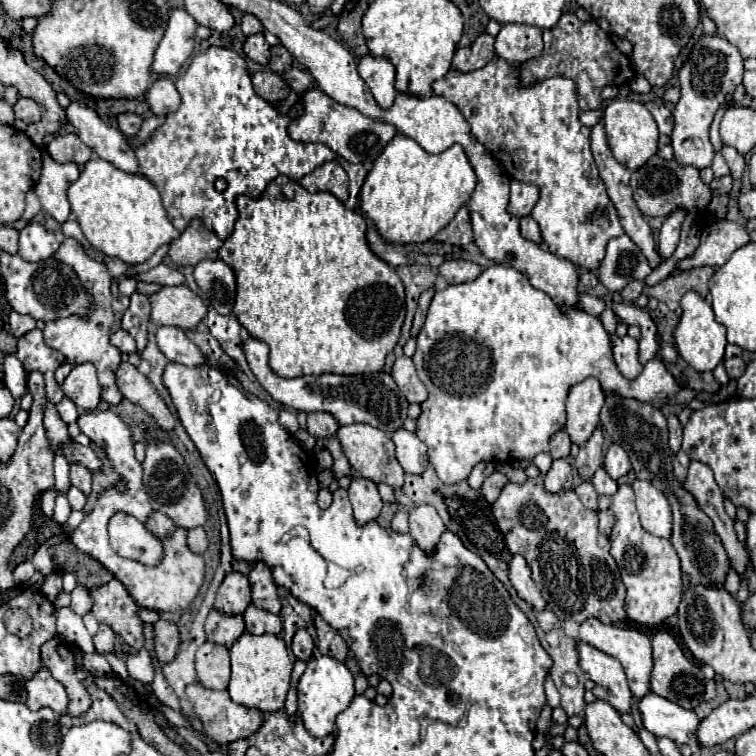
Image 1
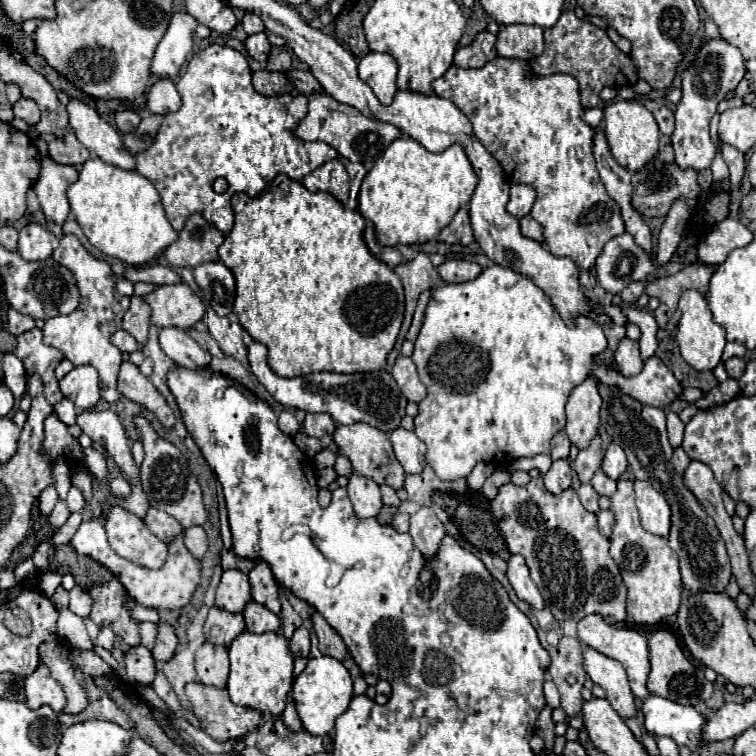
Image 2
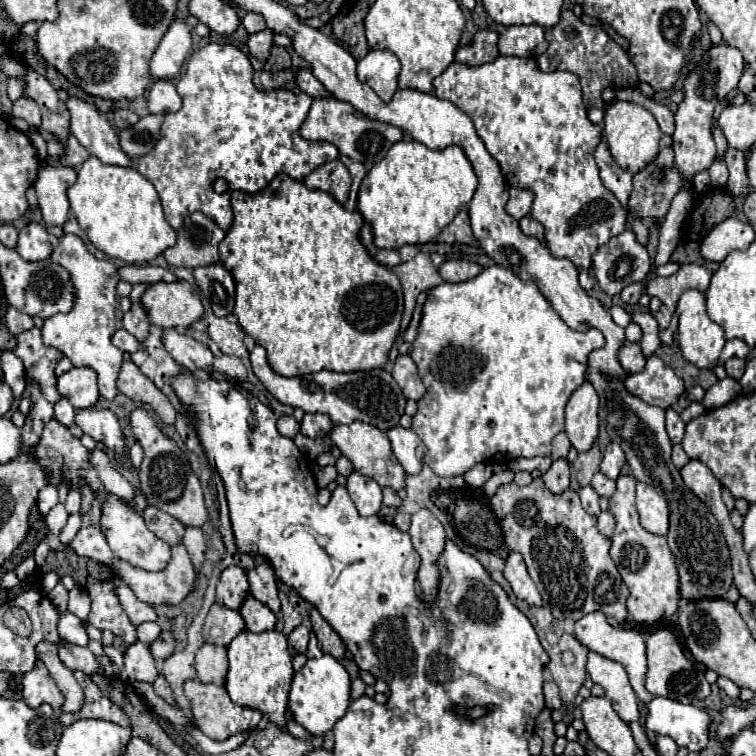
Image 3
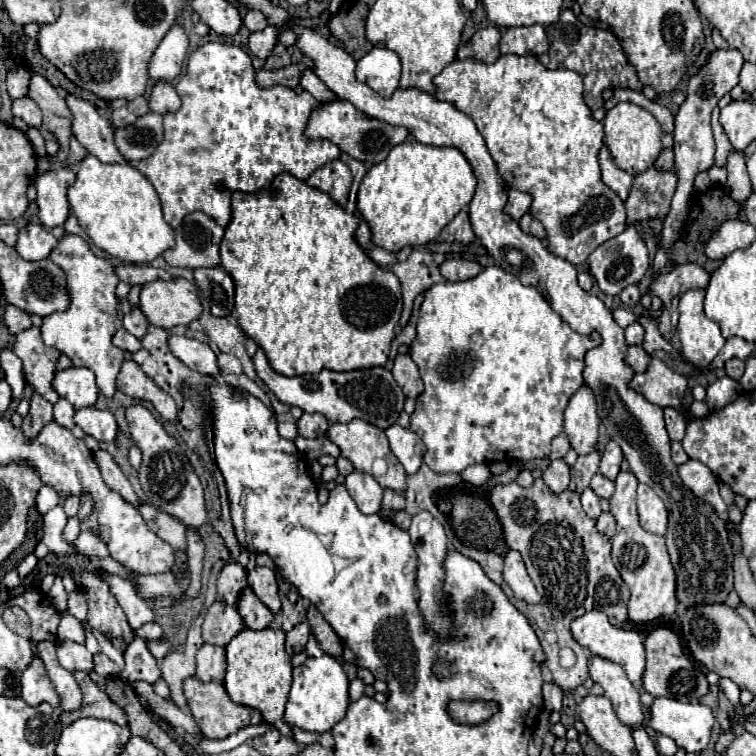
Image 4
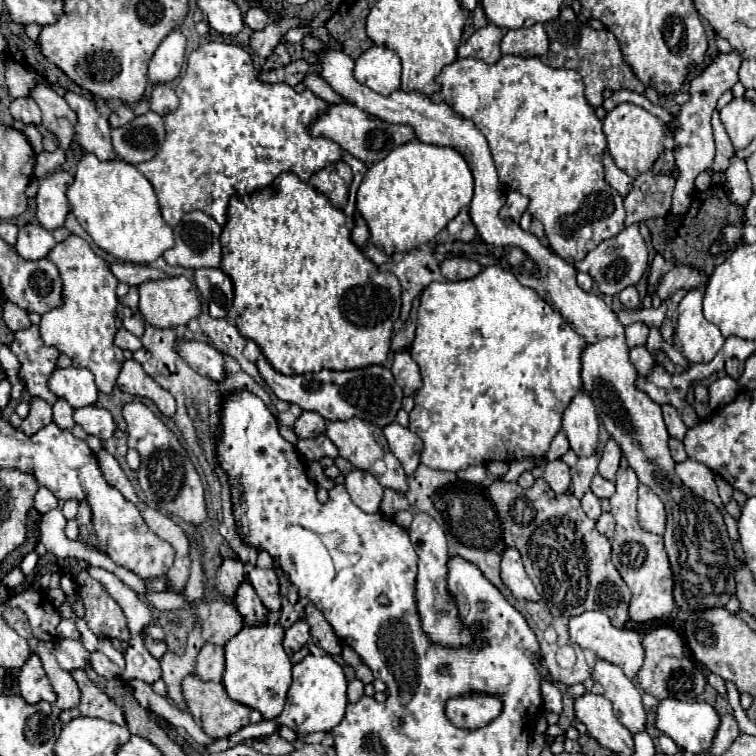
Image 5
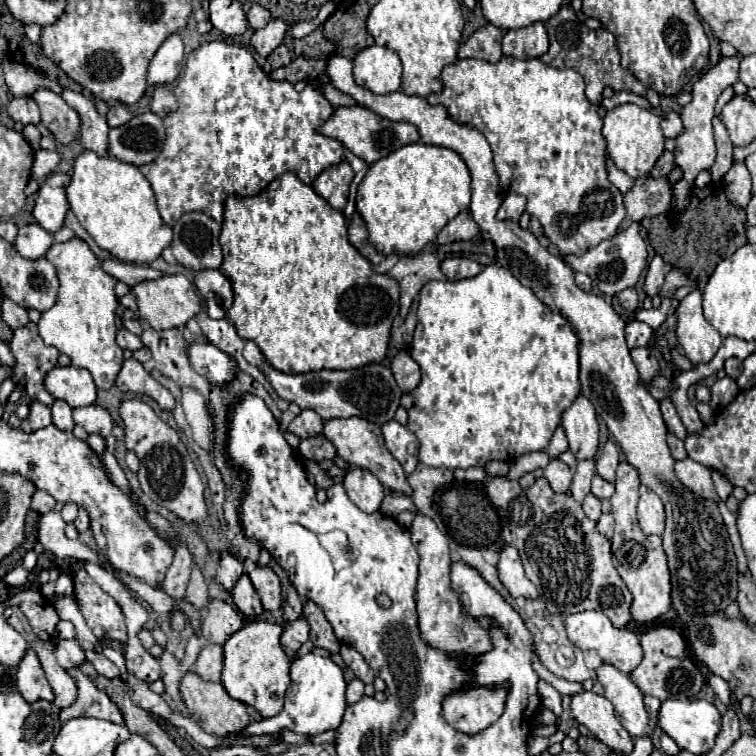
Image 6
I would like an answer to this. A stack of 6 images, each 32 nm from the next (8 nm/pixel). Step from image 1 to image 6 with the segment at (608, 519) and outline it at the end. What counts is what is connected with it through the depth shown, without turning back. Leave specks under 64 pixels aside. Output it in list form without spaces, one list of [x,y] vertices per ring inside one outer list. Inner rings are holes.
[[[602,514],[602,518],[598,520],[598,532],[610,538],[612,530],[614,530],[614,518],[612,518],[612,514]]]

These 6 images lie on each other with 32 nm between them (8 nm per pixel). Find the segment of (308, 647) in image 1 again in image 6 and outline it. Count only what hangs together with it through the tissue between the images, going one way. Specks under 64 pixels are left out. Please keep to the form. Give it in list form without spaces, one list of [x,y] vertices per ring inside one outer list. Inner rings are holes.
[[[296,618],[284,626],[280,644],[284,652],[292,658],[306,640],[308,640],[308,622],[304,618]]]

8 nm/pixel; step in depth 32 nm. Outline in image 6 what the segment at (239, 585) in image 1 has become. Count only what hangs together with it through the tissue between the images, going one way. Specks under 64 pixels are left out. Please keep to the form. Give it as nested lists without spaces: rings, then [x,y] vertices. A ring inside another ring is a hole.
[[[224,552],[220,562],[218,562],[218,570],[216,570],[216,582],[224,588],[224,590],[232,590],[232,586],[236,584],[236,580],[242,576],[242,560],[236,558],[230,552]]]

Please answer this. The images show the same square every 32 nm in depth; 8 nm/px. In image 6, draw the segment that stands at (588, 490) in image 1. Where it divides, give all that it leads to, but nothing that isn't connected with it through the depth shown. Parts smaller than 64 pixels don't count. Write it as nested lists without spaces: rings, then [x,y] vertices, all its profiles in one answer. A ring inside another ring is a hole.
[[[588,494],[586,496],[586,500],[584,500],[584,504],[582,504],[582,510],[584,510],[584,514],[590,518],[590,520],[594,520],[594,522],[598,522],[598,518],[600,518],[600,500],[596,498],[596,496],[592,496],[592,494]]]

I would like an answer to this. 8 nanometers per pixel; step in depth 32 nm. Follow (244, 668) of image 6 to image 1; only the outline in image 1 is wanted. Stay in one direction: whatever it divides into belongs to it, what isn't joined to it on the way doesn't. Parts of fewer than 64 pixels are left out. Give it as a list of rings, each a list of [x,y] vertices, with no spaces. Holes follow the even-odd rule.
[[[244,632],[230,648],[230,662],[232,662],[232,676],[228,692],[232,702],[248,708],[258,708],[262,712],[278,712],[284,708],[294,660],[290,658],[282,636],[272,634],[252,636],[250,632]]]

